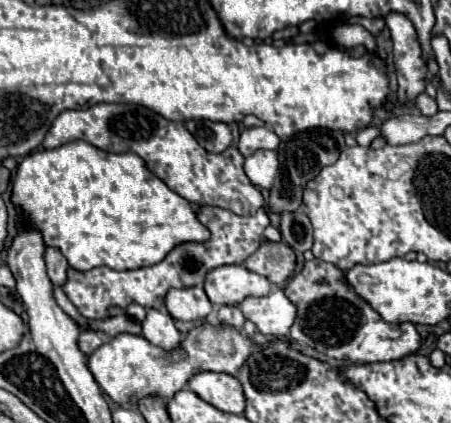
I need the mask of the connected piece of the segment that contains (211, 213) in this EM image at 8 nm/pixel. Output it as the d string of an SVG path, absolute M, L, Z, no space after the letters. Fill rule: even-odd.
M201 205L195 211L195 215L201 223L207 223L205 227L209 227L211 237L205 243L195 243L195 241L181 243L181 245L173 247L161 263L133 269L133 271L115 271L111 267L95 267L91 271L69 269L67 285L63 285L65 295L77 307L77 311L87 319L103 319L109 315L111 307L127 307L131 303L139 303L141 307L151 309L151 307L155 307L155 301L161 301L161 307L163 307L165 305L163 299L169 289L173 289L173 287L185 289L185 287L201 285L205 281L205 275L211 269L217 269L223 265L231 265L231 263L243 265L245 259L251 253L255 253L257 247L261 245L263 229L269 225L269 215L263 209L255 215L241 217L241 215L231 213L229 209ZM237 223L239 223L239 229L235 227ZM237 231L239 231L239 239L237 239Z

